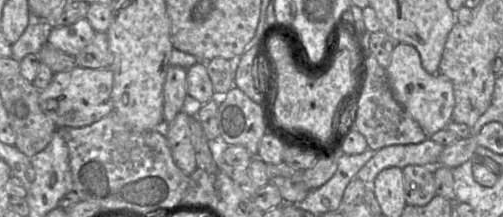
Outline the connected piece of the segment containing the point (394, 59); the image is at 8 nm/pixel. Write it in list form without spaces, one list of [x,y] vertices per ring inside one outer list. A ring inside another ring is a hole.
[[[396,43],[386,73],[395,98],[428,137],[447,127],[455,104],[453,85],[440,73],[428,73],[421,64],[416,48],[406,43]]]

